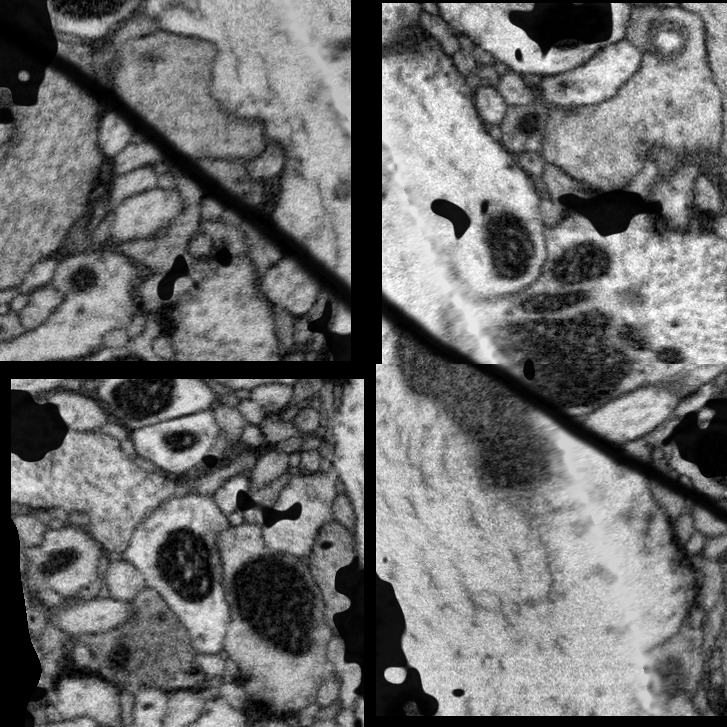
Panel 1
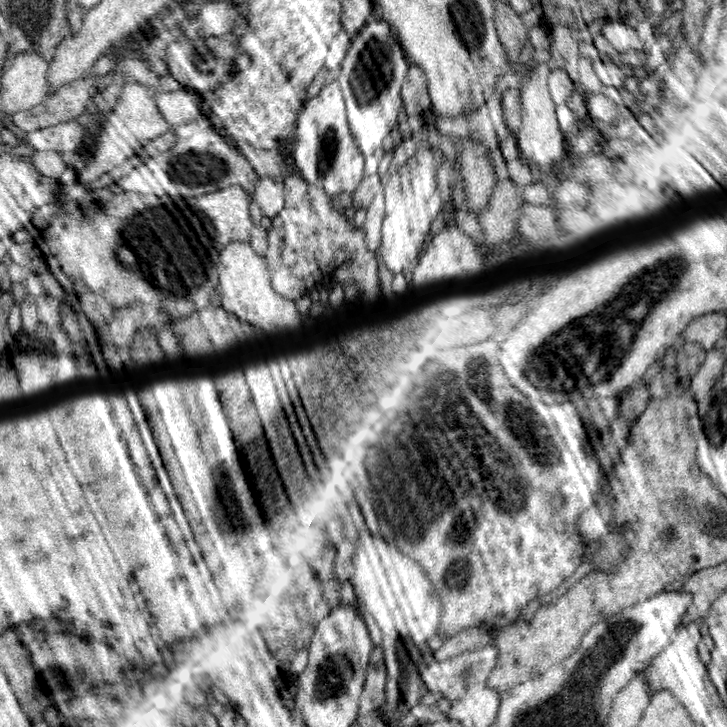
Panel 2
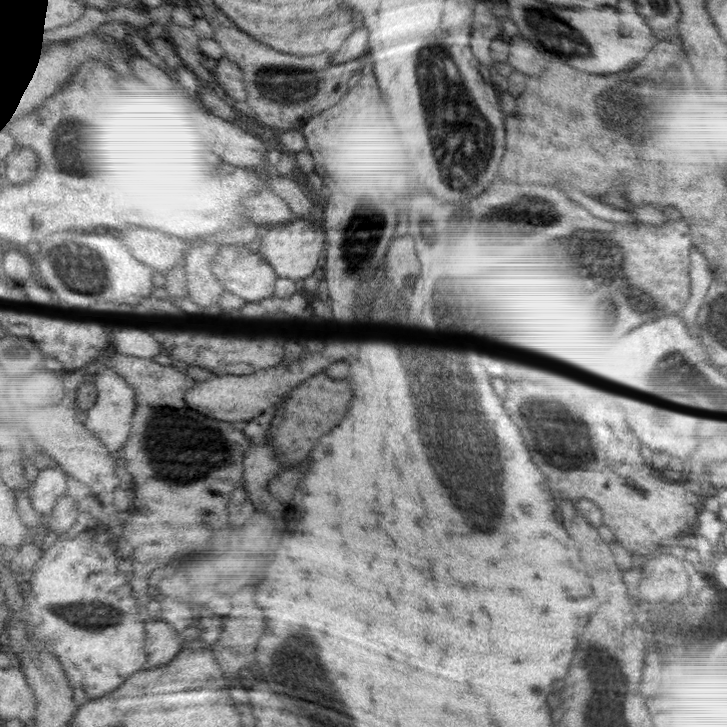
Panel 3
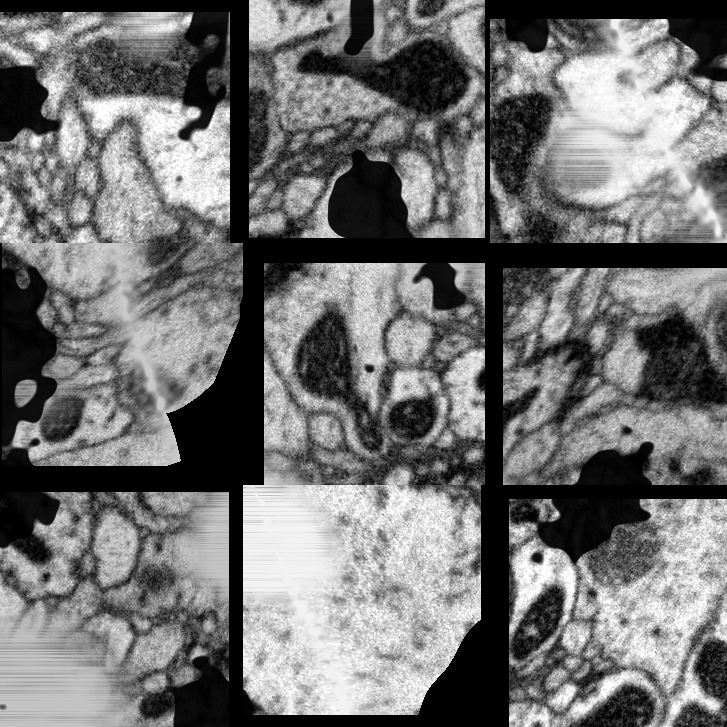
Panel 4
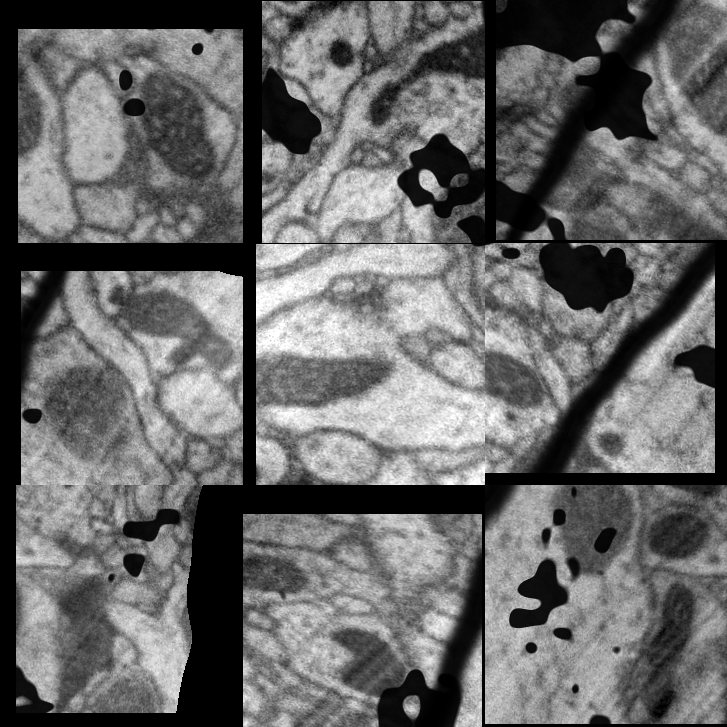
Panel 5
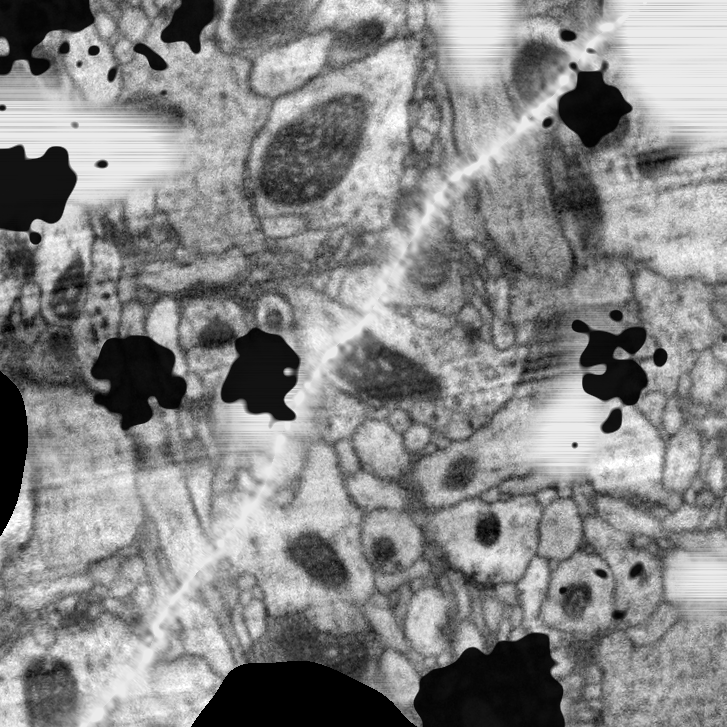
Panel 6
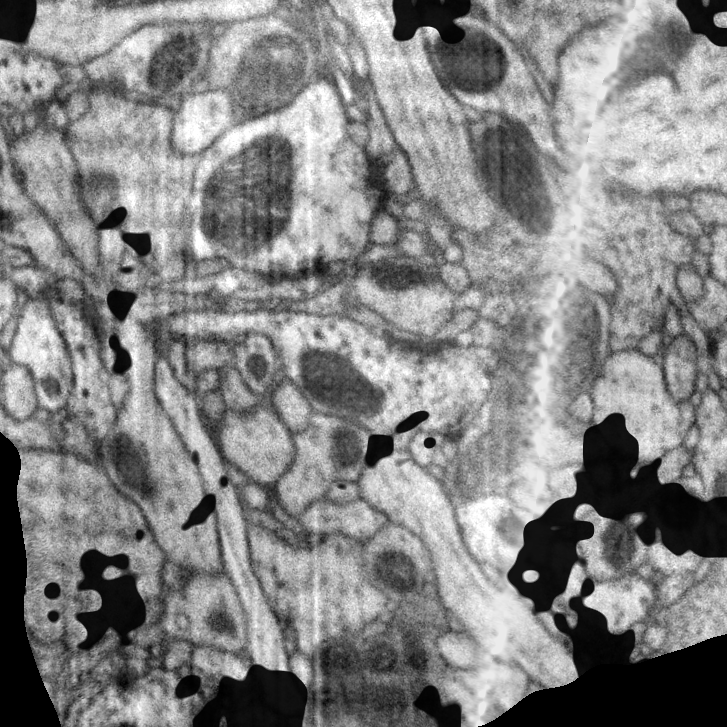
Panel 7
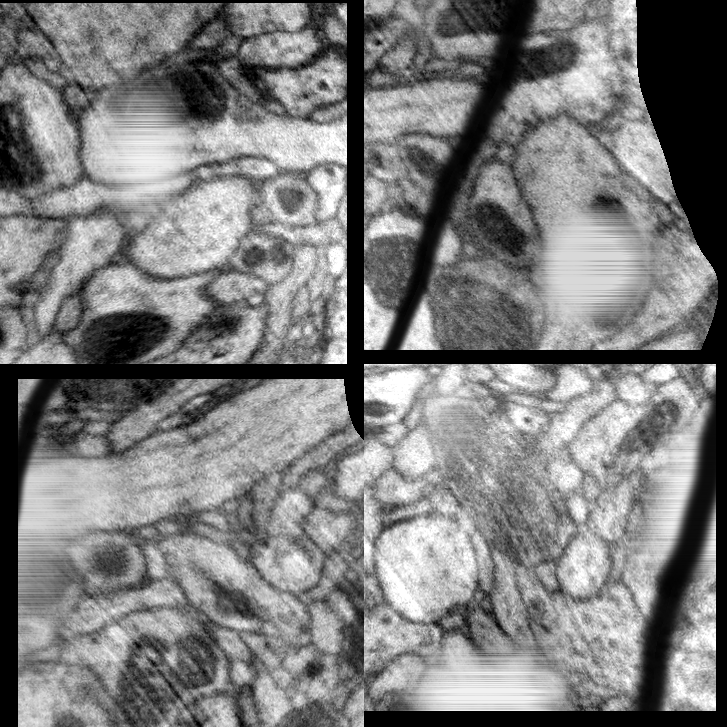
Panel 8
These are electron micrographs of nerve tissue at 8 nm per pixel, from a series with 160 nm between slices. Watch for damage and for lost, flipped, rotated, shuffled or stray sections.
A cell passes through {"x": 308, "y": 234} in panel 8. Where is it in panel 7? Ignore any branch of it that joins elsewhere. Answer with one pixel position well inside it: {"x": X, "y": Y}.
{"x": 237, "y": 395}

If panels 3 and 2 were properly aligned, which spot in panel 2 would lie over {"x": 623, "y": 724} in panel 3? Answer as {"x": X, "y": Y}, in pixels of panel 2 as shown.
{"x": 35, "y": 701}

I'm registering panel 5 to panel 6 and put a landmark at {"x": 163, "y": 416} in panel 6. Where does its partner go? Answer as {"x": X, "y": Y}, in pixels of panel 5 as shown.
{"x": 310, "y": 583}

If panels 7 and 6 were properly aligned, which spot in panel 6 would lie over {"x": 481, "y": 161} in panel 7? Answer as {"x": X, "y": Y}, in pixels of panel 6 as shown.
{"x": 547, "y": 165}

